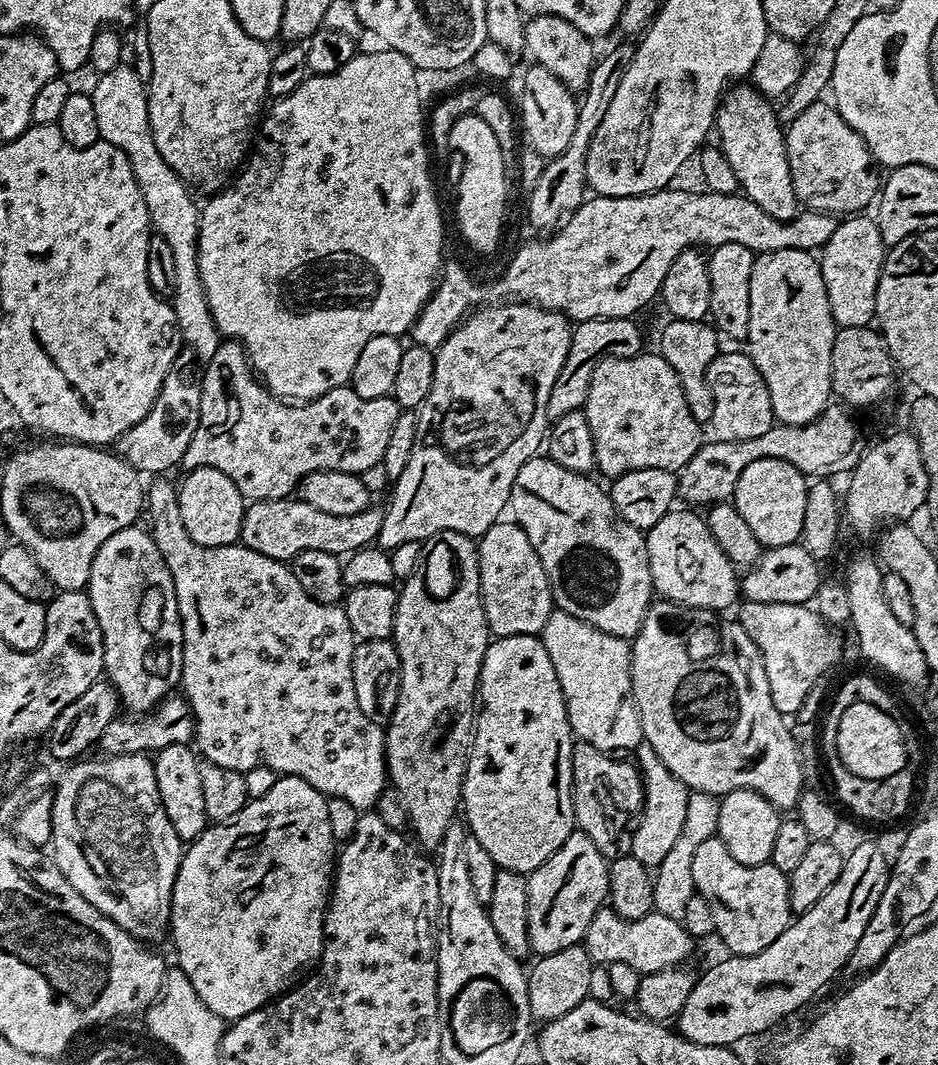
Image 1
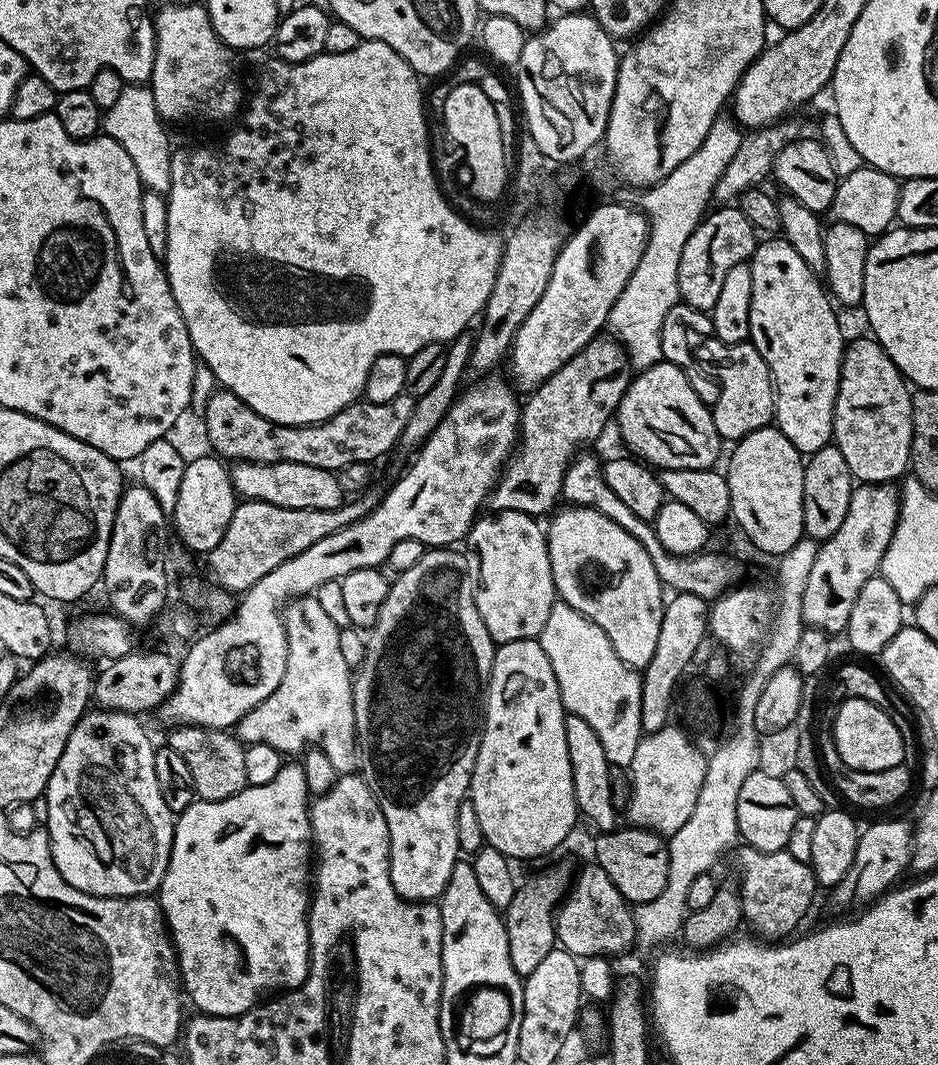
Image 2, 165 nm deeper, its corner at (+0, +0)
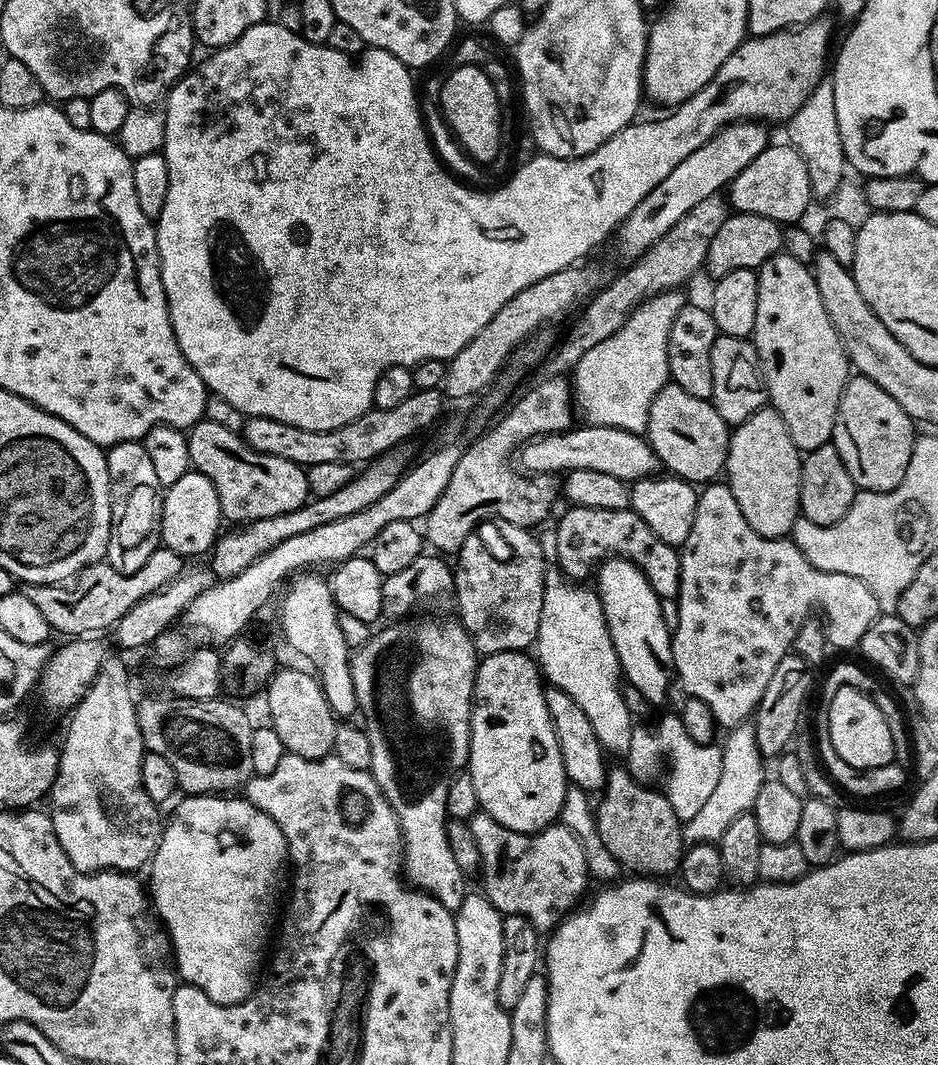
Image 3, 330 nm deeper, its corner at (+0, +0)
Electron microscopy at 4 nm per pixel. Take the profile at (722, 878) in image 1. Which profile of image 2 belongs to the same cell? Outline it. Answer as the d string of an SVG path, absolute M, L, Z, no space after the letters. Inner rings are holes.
M740 846L735 852L736 864L740 867L738 891L743 919L752 923L758 931L765 932L760 933L765 937L791 937L797 931L795 928L799 926L800 919L811 910L812 899L818 892L816 876L811 867L798 862L798 858L790 858L786 850L763 852L757 848Z

